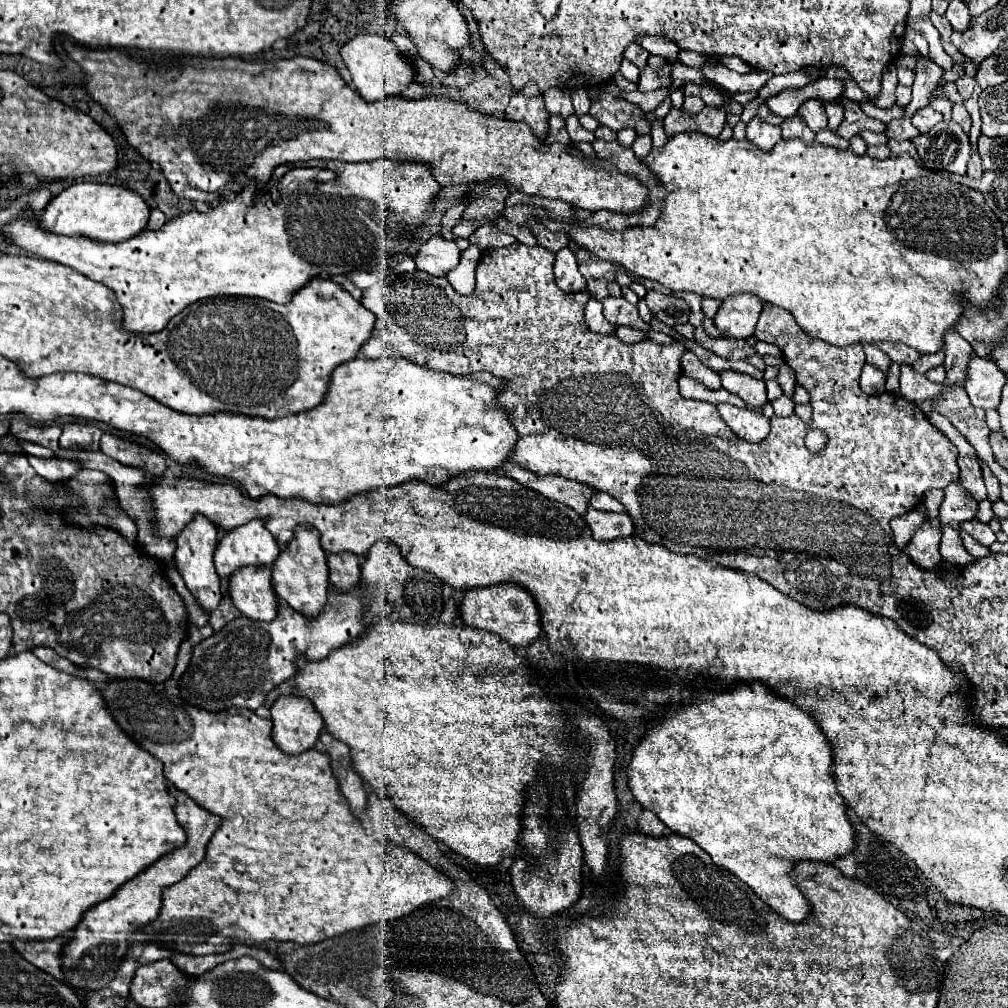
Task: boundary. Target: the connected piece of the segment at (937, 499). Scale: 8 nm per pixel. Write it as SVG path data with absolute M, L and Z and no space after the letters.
M933 489L933 491L927 491L923 498L923 504L927 509L928 520L935 527L941 528L939 523L938 510L944 498L944 491L939 489Z

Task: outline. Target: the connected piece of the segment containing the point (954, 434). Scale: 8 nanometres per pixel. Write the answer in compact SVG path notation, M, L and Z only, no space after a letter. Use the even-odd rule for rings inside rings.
M935 411L927 415L929 421L943 433L947 435L959 449L959 469L961 469L961 487L975 499L975 501L983 501L987 499L987 491L985 491L985 483L981 477L981 467L977 461L977 453L973 451L973 447L969 445L969 441L943 417L937 415Z

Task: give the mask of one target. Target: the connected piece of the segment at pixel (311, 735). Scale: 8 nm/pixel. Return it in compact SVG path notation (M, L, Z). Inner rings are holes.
M297 695L279 697L271 707L271 721L271 739L289 755L313 749L325 727L323 717L313 703Z

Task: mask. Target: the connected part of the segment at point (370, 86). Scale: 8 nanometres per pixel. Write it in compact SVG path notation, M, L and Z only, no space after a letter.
M377 33L355 35L353 39L349 39L343 45L341 57L351 73L357 93L365 101L381 101L387 95L397 95L401 91L401 87L405 87L415 75L415 69L411 67L409 61L403 59L399 49L395 47L395 43L383 35L377 35Z

